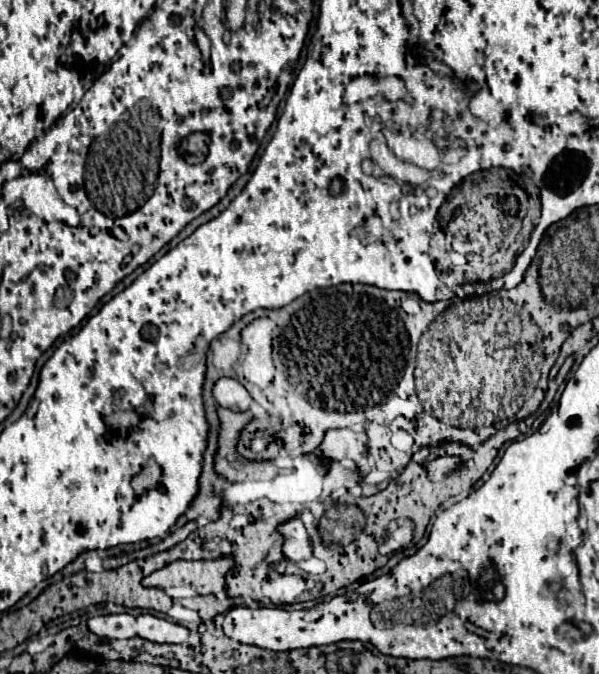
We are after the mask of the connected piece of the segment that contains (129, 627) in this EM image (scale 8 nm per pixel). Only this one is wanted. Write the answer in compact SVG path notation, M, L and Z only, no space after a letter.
M109 614L89 620L89 630L101 638L133 638L137 636L135 618L131 614Z

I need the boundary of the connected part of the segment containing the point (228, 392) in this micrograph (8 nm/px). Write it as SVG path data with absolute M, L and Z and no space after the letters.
M221 378L215 388L213 388L215 400L219 406L229 408L233 412L245 412L251 408L253 398L251 394L245 390L245 386L241 386L237 380L233 378Z

